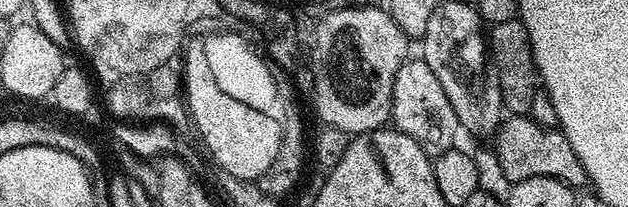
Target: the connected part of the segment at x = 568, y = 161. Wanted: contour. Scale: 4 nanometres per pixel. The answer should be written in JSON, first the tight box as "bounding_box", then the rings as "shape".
{"bounding_box":[493,114,588,189],"shape":[[[508,114],[499,124],[493,142],[495,155],[499,158],[499,167],[503,170],[504,177],[508,179],[508,184],[514,185],[529,177],[553,177],[579,189],[582,188],[582,183],[588,182],[585,169],[577,153],[573,153],[573,145],[569,145],[563,132],[537,125],[528,116]]]}

